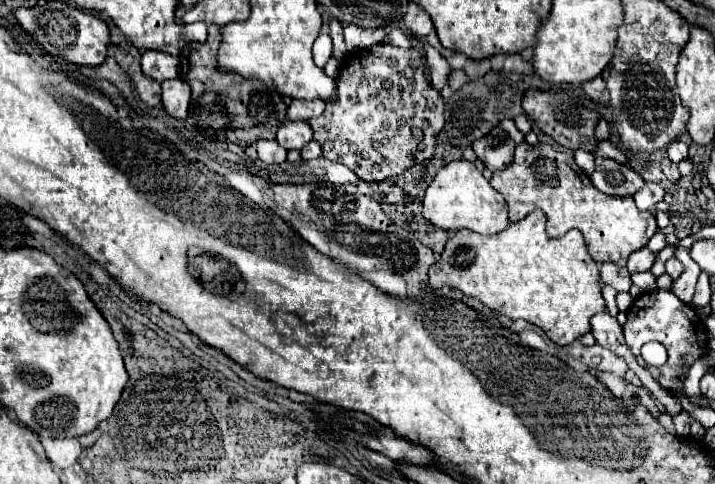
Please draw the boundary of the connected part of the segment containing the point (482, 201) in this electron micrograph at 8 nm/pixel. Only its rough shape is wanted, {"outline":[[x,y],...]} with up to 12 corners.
{"outline":[[468,161],[430,181],[424,217],[446,231],[504,231],[504,197]]}

